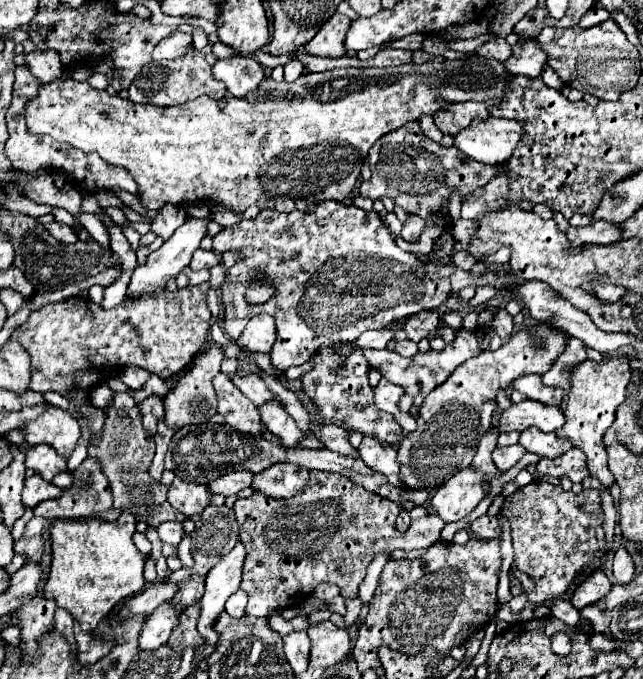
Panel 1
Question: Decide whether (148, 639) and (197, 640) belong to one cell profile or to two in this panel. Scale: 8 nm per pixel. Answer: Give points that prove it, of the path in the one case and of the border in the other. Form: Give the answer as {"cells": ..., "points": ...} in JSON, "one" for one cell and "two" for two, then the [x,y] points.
{"cells":"two","points":[[167,644],[167,641],[170,639],[171,631],[174,630],[176,624],[178,623],[178,616],[180,615],[182,608]]}

